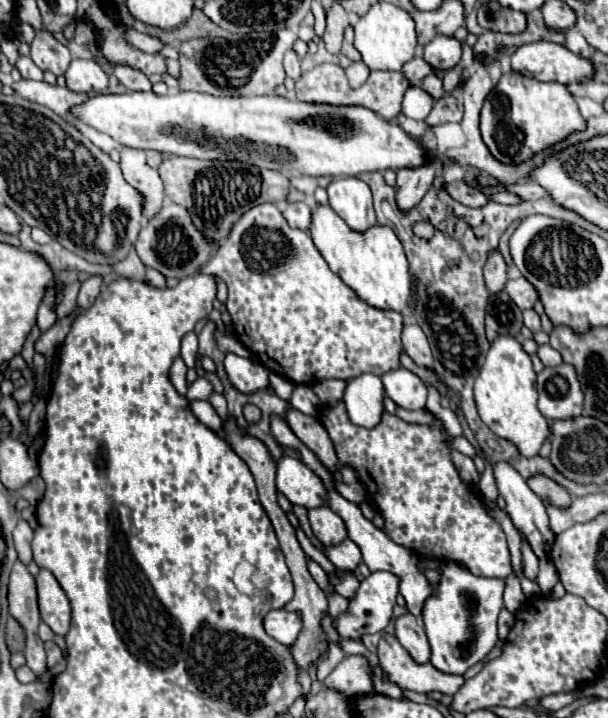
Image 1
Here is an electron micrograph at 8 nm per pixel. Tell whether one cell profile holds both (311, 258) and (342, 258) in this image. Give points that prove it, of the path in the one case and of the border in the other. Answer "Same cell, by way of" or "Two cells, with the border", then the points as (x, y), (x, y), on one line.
Two cells, with the border (308, 232), (311, 234), (315, 246), (317, 246), (323, 258), (327, 261), (329, 268), (351, 290), (354, 290), (355, 294), (363, 302), (370, 306)

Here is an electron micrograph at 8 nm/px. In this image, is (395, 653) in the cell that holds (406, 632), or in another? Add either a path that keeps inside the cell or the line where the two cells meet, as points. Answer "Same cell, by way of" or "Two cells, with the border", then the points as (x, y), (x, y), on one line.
Two cells, with the border (394, 634), (403, 645), (403, 648), (415, 659), (415, 662), (430, 662)

